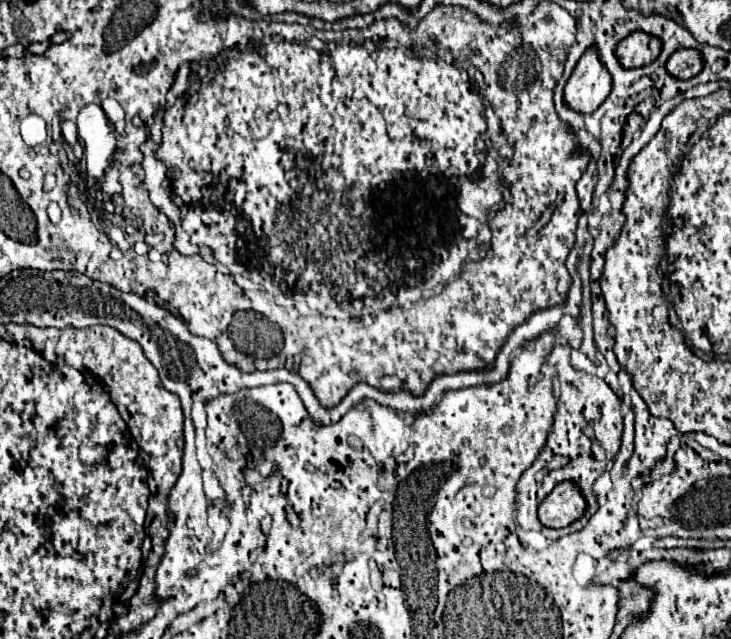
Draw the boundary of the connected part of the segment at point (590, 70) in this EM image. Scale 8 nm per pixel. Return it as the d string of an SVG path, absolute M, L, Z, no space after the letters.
M588 47L580 61L576 63L572 77L564 89L566 103L578 113L594 113L600 103L610 95L612 77L600 57L596 55L596 47Z

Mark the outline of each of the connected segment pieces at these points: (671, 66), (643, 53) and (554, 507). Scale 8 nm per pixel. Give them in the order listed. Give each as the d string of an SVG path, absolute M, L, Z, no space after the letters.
M680 49L672 53L672 57L666 63L668 73L678 79L690 79L698 75L702 67L704 67L704 57L696 49Z
M634 31L618 43L616 55L622 67L644 67L650 65L662 51L662 43L658 37L648 35L644 31Z
M570 481L558 483L552 493L540 503L538 519L546 527L566 527L578 517L582 517L586 509L586 501L580 495L578 487Z

